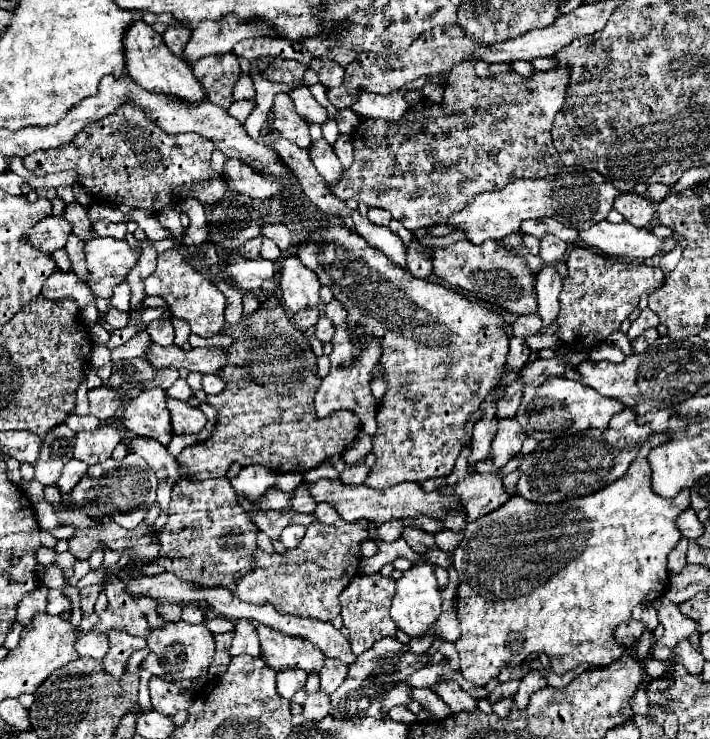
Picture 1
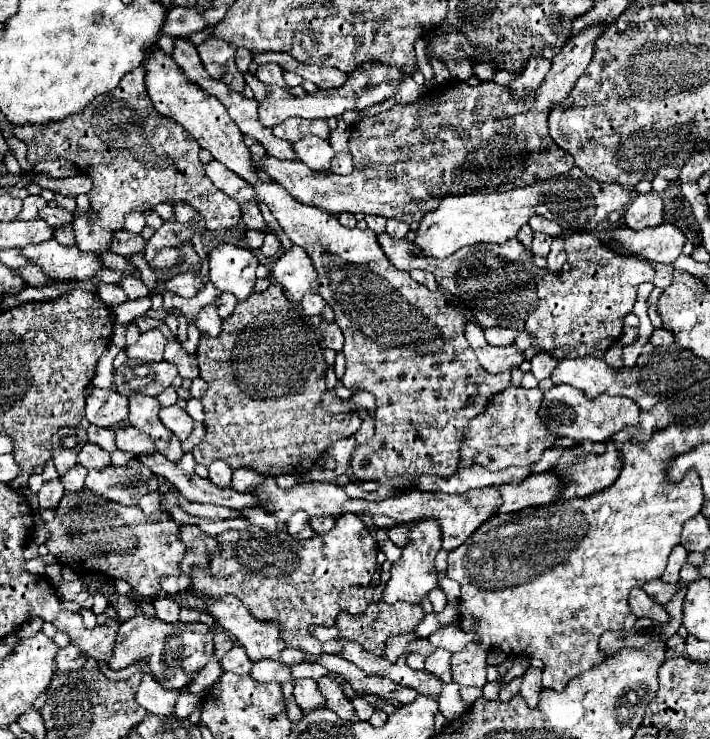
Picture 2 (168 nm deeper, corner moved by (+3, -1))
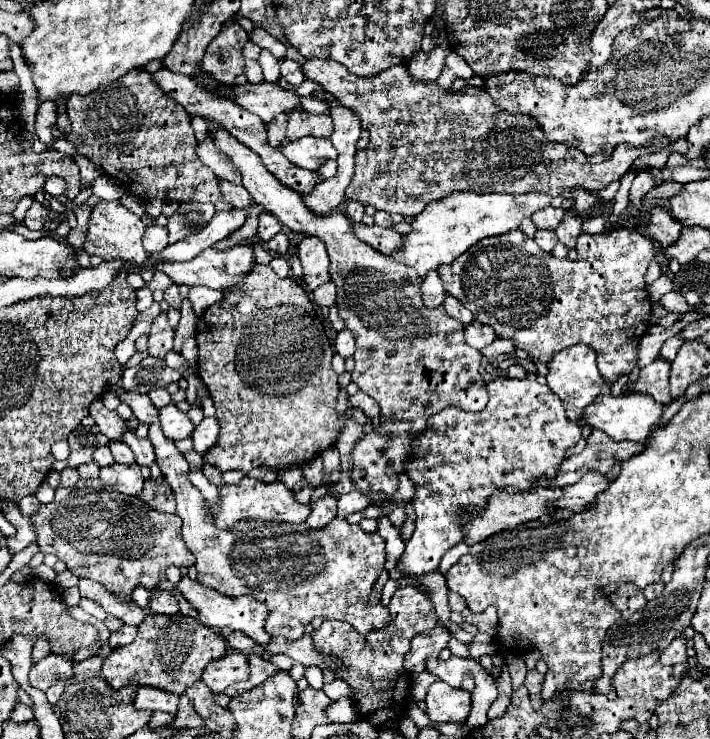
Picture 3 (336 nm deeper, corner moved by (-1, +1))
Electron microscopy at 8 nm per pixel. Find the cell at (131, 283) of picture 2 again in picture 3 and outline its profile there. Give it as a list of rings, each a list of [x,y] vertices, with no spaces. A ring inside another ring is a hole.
[[[156,273],[154,275],[154,279],[150,281],[150,283],[146,283],[148,285],[148,289],[152,289],[152,291],[156,291],[156,289],[166,289],[168,285],[172,285],[172,279],[168,277],[168,275],[164,275],[164,273]]]

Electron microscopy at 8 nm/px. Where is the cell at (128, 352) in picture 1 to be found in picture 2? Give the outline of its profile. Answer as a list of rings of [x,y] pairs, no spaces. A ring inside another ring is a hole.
[[[150,329],[140,335],[138,343],[132,347],[126,347],[128,357],[144,359],[144,361],[162,361],[166,337],[162,335],[160,329]]]

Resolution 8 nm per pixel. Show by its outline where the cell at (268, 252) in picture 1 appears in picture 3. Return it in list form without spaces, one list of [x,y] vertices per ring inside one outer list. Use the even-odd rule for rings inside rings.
[[[278,233],[278,235],[274,235],[268,243],[266,243],[266,249],[272,253],[272,255],[286,255],[288,253],[288,247],[290,247],[290,243],[288,243],[288,237],[286,237],[286,233]]]

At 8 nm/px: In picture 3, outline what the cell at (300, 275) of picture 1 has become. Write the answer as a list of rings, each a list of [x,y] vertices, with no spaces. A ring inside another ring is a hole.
[[[304,237],[298,243],[298,257],[300,257],[302,269],[304,269],[302,281],[304,281],[304,287],[308,291],[312,291],[312,289],[330,281],[330,273],[328,273],[330,259],[328,259],[326,247],[320,239]]]

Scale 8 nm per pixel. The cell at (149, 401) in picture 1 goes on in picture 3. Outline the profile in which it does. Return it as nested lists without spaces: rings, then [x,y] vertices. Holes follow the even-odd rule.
[[[124,391],[118,395],[120,401],[128,403],[134,411],[134,417],[140,423],[148,423],[148,435],[156,451],[156,463],[162,469],[168,485],[176,493],[178,511],[176,515],[182,519],[182,537],[188,545],[188,549],[196,557],[196,571],[198,581],[206,587],[212,587],[224,595],[252,595],[256,601],[264,603],[268,609],[268,617],[264,623],[264,629],[272,637],[286,637],[286,639],[300,639],[304,635],[306,625],[314,617],[324,619],[340,619],[348,621],[358,633],[368,633],[374,629],[382,629],[388,621],[388,607],[382,605],[370,605],[368,595],[372,591],[374,581],[378,579],[384,570],[386,561],[386,541],[378,533],[366,533],[360,529],[360,525],[352,525],[346,521],[332,521],[324,529],[310,531],[306,523],[278,523],[278,521],[240,521],[240,525],[234,525],[232,529],[216,529],[212,525],[212,515],[206,505],[206,499],[200,495],[200,491],[190,483],[190,463],[186,461],[184,453],[180,453],[172,439],[164,437],[160,429],[158,409],[152,405],[148,395]]]

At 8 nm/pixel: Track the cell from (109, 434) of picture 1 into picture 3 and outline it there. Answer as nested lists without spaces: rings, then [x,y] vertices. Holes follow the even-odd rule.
[[[98,447],[98,449],[94,451],[94,461],[96,461],[100,467],[104,467],[104,465],[112,465],[112,463],[114,463],[114,457],[112,457],[112,453],[110,453],[108,447]]]

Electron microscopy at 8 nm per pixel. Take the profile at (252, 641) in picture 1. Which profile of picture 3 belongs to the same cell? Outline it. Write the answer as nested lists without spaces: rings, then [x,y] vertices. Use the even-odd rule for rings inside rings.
[[[228,651],[220,661],[212,661],[202,673],[202,681],[212,693],[222,693],[234,681],[248,679],[248,657],[238,651]]]

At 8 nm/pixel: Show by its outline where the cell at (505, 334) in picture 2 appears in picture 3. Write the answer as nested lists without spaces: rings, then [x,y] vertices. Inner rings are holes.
[[[472,321],[470,325],[464,327],[464,337],[466,343],[474,349],[484,349],[486,345],[490,345],[496,339],[496,333],[490,325],[482,325],[478,321]]]

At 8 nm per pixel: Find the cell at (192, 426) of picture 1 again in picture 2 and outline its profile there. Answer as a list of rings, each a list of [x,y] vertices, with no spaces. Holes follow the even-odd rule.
[[[178,405],[160,409],[158,417],[164,423],[164,427],[168,427],[180,441],[184,441],[192,433],[192,425],[194,425],[192,417],[184,409],[180,409]]]

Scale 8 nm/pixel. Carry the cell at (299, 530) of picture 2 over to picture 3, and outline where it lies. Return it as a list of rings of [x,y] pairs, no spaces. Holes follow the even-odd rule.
[[[322,497],[320,501],[314,503],[312,513],[308,515],[306,523],[310,529],[322,529],[324,525],[328,525],[334,515],[337,513],[337,499],[334,497]]]

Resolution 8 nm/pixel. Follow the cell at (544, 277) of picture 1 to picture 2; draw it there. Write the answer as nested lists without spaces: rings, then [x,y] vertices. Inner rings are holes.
[[[556,237],[552,241],[552,249],[548,253],[548,271],[550,273],[558,273],[562,269],[562,263],[566,261],[566,251],[564,251],[564,241],[560,237]]]

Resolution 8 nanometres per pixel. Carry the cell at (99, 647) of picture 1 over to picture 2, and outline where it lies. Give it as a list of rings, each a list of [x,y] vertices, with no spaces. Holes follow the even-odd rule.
[[[72,645],[62,647],[56,653],[56,671],[54,671],[54,675],[66,673],[66,671],[78,671],[78,669],[82,669],[84,661],[86,661],[84,655],[80,655],[80,651],[76,651],[76,647],[72,647]]]

